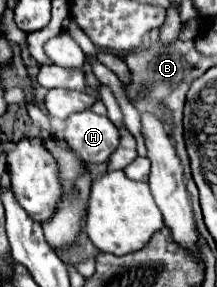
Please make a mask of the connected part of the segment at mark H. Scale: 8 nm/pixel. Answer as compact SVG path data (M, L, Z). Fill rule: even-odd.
M80 111L66 121L64 137L76 155L92 165L106 163L118 147L120 133L108 117L100 117L92 111Z

